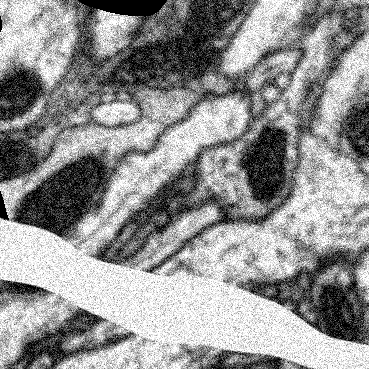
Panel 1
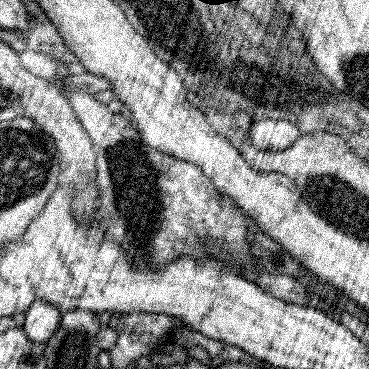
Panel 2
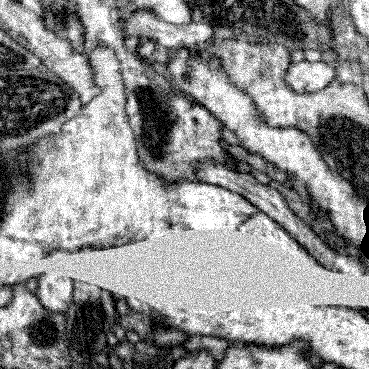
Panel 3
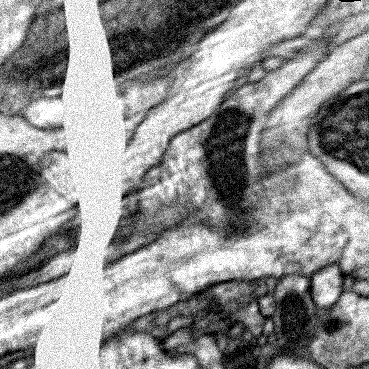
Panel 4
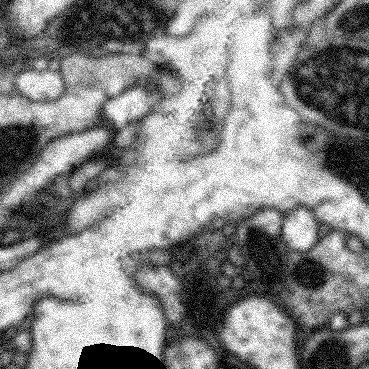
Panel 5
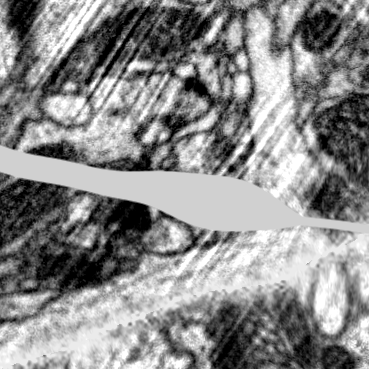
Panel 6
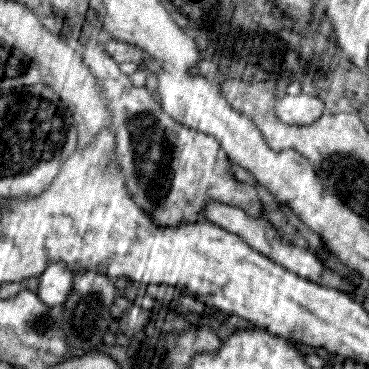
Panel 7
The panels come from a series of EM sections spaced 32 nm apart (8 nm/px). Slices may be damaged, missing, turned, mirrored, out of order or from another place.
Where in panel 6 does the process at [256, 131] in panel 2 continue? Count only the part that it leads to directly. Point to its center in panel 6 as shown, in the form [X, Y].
[69, 110]

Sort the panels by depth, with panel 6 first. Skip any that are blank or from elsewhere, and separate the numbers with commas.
6, 5, 3, 1, 7, 4, 2

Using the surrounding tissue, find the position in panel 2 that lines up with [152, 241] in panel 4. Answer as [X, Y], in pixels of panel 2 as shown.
[233, 270]

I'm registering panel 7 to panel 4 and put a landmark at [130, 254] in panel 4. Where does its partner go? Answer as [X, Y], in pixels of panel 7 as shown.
[264, 257]

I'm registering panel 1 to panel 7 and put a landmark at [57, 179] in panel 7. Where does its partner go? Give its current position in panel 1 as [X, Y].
[363, 176]

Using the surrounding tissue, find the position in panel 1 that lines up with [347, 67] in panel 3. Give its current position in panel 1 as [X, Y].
[72, 113]

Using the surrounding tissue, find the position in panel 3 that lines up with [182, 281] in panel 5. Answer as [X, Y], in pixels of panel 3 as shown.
[169, 366]

